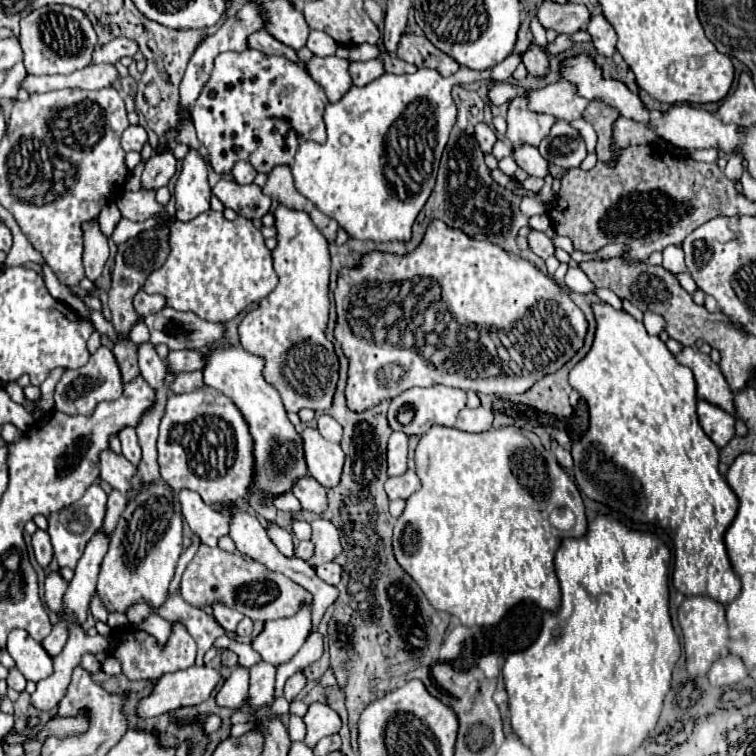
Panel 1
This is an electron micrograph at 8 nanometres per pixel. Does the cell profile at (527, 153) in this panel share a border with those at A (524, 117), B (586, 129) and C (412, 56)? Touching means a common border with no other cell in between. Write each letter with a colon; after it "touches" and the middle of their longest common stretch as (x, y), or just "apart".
A: touches (526, 144)
B: apart
C: apart

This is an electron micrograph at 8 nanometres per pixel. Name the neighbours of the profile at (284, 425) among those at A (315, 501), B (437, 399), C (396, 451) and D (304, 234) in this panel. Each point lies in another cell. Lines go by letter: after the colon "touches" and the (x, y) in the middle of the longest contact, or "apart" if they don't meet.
A: touches (294, 480)
B: apart
C: apart
D: touches (265, 375)

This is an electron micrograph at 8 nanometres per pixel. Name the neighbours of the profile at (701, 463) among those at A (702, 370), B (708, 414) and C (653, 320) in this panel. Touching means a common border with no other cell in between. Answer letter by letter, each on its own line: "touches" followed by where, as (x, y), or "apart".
A: touches (693, 374)
B: touches (703, 428)
C: touches (647, 330)

